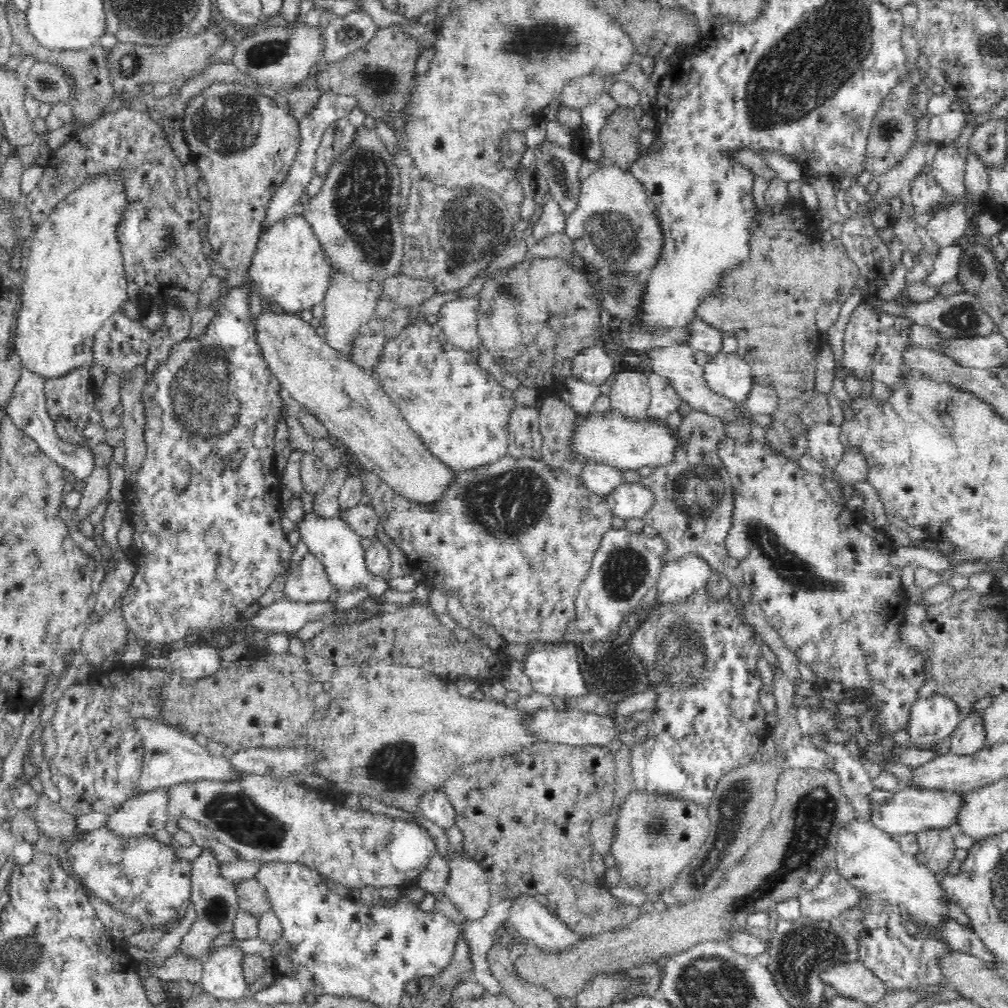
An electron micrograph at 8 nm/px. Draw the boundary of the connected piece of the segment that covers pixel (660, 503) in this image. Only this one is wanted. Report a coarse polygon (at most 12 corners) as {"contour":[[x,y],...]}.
{"contour":[[698,409],[673,459],[641,486],[666,560],[697,556],[734,588],[725,547],[733,488],[717,458],[723,420]]}

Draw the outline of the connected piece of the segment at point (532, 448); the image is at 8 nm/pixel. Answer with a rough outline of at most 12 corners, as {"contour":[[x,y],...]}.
{"contour":[[516,406],[508,419],[507,452],[540,458],[539,409]]}

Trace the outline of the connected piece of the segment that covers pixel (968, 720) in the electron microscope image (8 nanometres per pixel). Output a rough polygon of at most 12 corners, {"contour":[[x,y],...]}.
{"contour":[[969,710],[951,735],[949,752],[964,756],[985,747],[980,711]]}

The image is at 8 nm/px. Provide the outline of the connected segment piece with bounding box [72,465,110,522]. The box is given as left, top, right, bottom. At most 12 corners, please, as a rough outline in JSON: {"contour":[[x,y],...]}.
{"contour":[[98,465],[86,479],[75,522],[108,495],[110,468]]}

